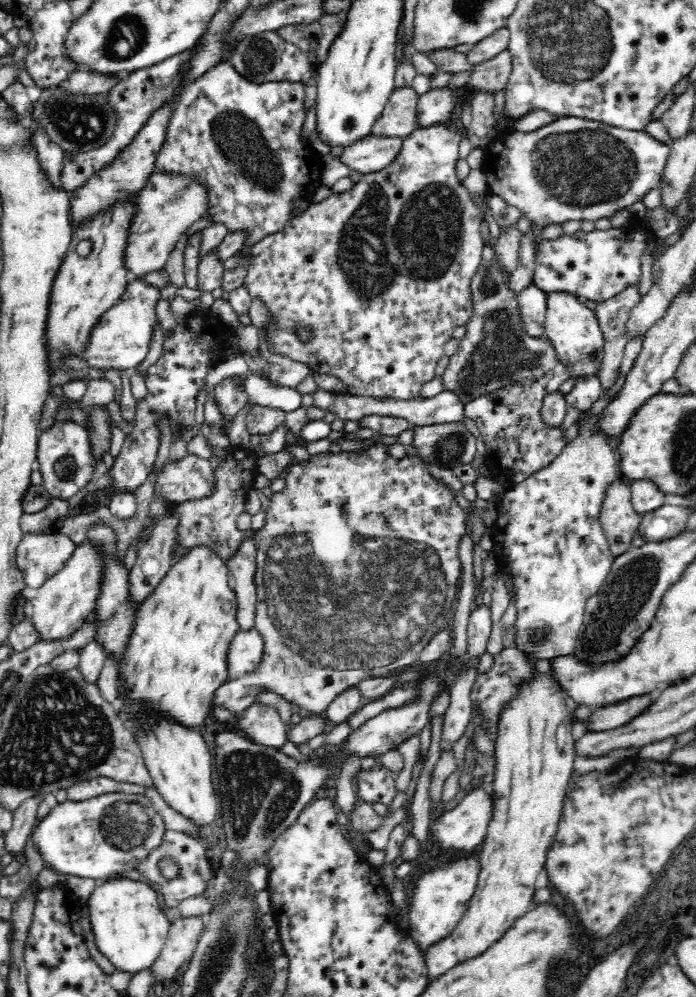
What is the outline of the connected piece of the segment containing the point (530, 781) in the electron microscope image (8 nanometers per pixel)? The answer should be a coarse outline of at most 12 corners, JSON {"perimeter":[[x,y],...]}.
{"perimeter":[[543,671],[498,723],[475,894],[425,953],[430,980],[532,907],[577,757]]}

